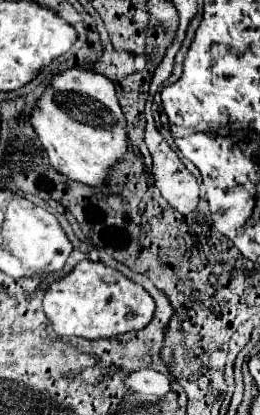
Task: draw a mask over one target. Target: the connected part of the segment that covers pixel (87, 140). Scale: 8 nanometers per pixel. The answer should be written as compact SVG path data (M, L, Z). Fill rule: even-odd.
M75 67L59 73L37 101L31 123L51 165L73 181L103 187L109 169L125 159L127 121L119 107L115 85L95 71Z

